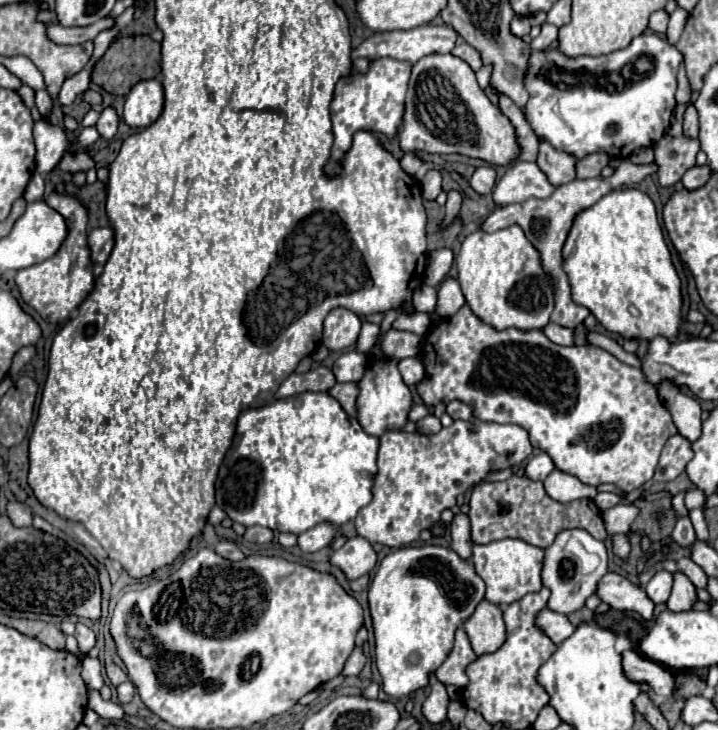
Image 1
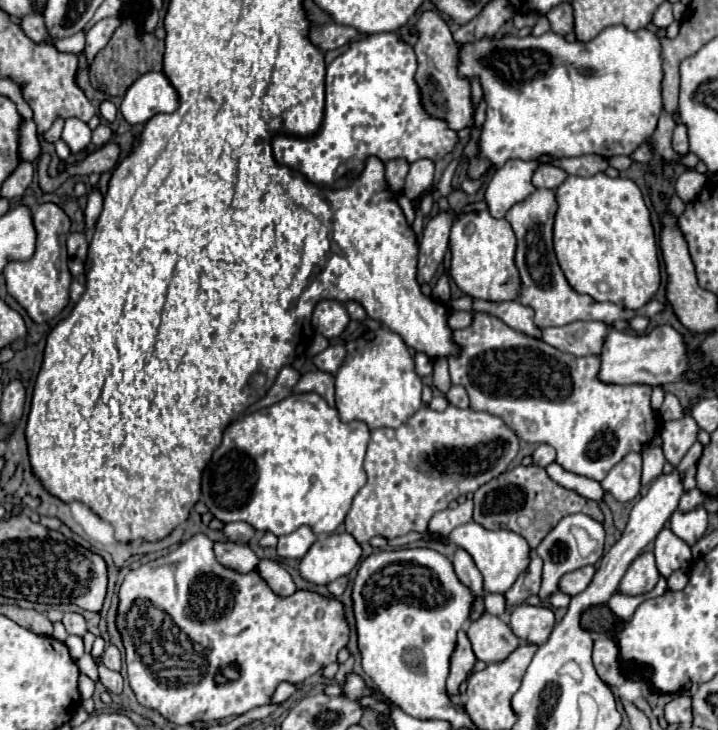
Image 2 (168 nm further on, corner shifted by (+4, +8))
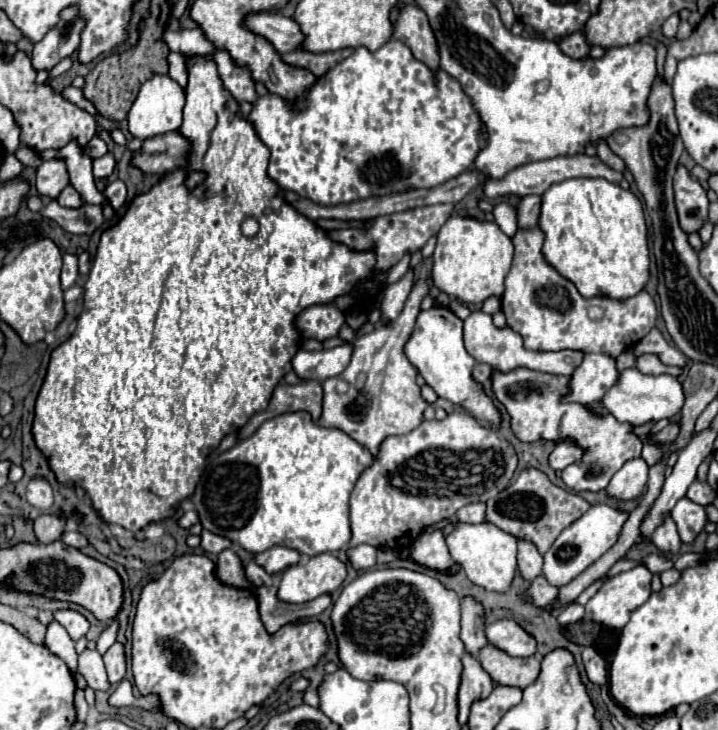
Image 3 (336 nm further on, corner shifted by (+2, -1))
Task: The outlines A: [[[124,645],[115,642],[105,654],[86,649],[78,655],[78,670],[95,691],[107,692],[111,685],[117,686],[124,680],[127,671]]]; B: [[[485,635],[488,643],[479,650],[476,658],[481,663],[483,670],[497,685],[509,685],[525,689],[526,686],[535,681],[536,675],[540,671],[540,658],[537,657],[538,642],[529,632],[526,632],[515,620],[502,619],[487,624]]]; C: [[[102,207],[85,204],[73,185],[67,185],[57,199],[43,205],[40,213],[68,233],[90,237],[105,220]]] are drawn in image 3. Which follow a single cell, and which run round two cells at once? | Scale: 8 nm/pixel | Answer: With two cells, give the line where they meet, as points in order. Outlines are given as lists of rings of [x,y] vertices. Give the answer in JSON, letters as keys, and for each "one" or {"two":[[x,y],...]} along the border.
{"A":{"two":[[102,655],[107,679],[111,684]]},"B":{"two":[[488,643],[493,643],[514,656],[536,656]]},"C":{"two":[[57,199],[56,201],[60,205],[67,207],[78,207],[83,203]]}}

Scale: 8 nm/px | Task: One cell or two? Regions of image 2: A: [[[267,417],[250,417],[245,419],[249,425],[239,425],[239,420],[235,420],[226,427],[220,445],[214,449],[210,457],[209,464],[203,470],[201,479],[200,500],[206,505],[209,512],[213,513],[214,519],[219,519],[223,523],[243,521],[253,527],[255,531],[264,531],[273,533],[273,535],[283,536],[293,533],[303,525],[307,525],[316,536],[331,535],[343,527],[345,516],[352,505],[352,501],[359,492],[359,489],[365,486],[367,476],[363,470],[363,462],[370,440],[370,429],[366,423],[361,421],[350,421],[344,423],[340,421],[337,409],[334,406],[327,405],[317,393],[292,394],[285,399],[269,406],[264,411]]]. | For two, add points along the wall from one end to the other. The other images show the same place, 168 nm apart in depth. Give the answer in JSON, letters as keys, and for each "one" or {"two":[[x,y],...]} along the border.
{"A":"one"}

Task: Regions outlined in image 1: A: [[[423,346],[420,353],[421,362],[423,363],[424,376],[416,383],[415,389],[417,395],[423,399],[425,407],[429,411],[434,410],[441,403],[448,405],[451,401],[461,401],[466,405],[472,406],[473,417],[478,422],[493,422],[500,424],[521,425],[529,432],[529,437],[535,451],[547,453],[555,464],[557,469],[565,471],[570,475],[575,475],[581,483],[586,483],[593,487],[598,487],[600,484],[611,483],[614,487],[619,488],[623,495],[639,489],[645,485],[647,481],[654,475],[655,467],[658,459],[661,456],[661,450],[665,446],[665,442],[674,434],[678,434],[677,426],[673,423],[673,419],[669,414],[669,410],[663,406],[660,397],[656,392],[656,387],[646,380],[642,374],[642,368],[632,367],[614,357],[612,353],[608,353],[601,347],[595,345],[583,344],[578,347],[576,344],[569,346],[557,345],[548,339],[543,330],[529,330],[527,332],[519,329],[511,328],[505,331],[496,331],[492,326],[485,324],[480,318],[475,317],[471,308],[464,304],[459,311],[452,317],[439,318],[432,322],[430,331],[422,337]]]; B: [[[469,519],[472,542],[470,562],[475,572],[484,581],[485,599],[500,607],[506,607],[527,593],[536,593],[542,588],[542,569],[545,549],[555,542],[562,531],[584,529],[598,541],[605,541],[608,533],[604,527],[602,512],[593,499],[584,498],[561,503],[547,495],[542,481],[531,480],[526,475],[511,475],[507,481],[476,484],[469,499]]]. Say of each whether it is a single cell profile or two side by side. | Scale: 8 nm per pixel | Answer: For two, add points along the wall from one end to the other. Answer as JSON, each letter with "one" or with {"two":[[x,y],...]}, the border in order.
{"A":"one","B":{"two":[[472,544],[487,543],[500,538],[516,537],[535,546],[540,546],[544,550]]}}

